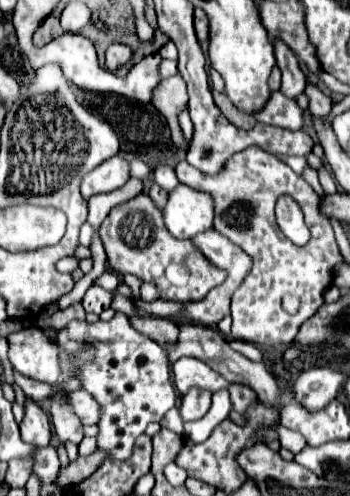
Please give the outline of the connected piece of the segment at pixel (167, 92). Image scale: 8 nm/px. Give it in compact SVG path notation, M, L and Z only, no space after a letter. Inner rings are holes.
M174 74L174 76L162 80L160 86L154 90L152 104L156 106L158 112L164 112L162 116L168 120L174 144L178 148L186 148L184 138L180 134L180 126L178 126L178 114L188 106L188 94L186 94L184 78L180 74Z

